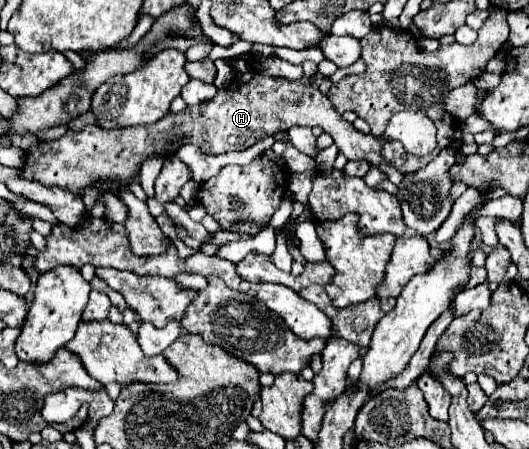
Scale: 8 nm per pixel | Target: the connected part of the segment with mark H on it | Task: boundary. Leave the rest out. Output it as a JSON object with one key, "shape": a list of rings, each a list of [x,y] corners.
{"shape":[[[247,72],[243,76],[237,76],[227,88],[217,90],[215,98],[209,102],[203,102],[199,106],[187,106],[179,114],[167,114],[155,124],[141,124],[141,126],[131,126],[131,128],[119,128],[119,130],[103,130],[99,126],[83,126],[79,132],[67,130],[59,140],[51,142],[33,142],[27,150],[27,160],[23,164],[23,178],[27,180],[37,180],[43,186],[61,186],[69,188],[69,192],[83,194],[87,186],[97,182],[99,178],[103,180],[115,180],[119,178],[123,186],[127,186],[127,180],[139,172],[143,160],[147,160],[153,154],[173,154],[177,152],[183,144],[197,144],[205,154],[225,154],[231,150],[245,150],[253,146],[255,142],[271,136],[273,132],[287,130],[285,126],[319,126],[323,128],[329,136],[333,136],[335,146],[339,148],[341,154],[347,156],[347,160],[367,160],[369,164],[381,164],[385,162],[381,158],[381,140],[371,136],[371,134],[361,134],[353,128],[353,124],[345,122],[343,116],[339,116],[329,102],[327,96],[319,92],[317,86],[311,84],[309,78],[299,78],[299,80],[285,80],[285,78],[269,78],[261,76],[257,72]]]}

